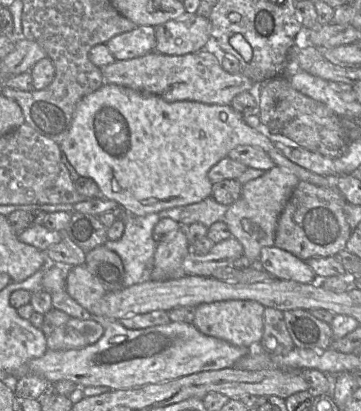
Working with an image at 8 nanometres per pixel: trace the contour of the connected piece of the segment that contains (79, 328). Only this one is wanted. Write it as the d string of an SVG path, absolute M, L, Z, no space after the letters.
M70 317L62 326L46 336L47 349L54 351L80 349L96 343L104 327L96 320Z

